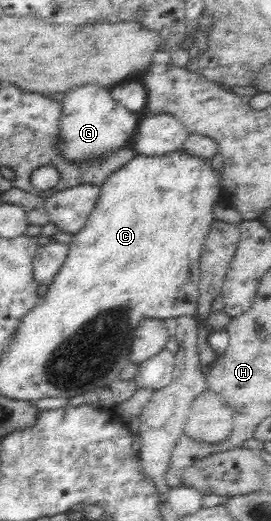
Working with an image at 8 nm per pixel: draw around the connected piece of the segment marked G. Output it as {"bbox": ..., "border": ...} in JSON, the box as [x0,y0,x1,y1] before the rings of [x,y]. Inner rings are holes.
{"bbox":[59,84,140,163],"border":[[[84,84],[70,90],[64,98],[64,112],[60,116],[59,150],[66,161],[90,160],[100,163],[110,152],[129,145],[132,135],[138,128],[140,114],[132,114],[127,108],[110,96],[110,90]]]}

